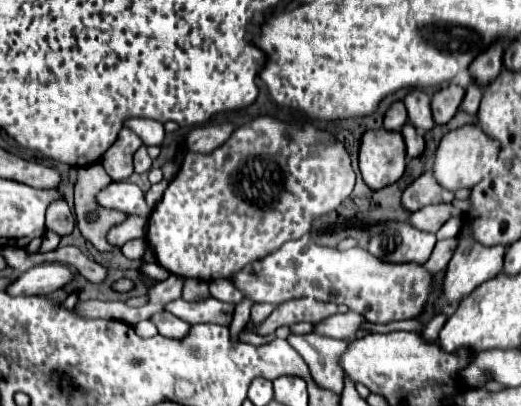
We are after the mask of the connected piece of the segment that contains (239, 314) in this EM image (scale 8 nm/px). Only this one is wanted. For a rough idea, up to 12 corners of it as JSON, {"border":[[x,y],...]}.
{"border":[[243,295],[235,307],[231,341],[239,341],[243,325],[249,321],[253,303]]}

